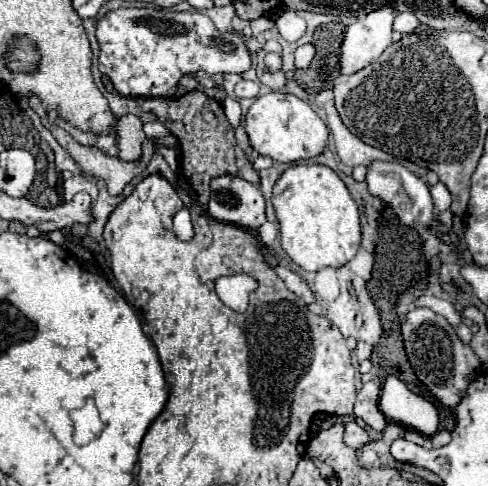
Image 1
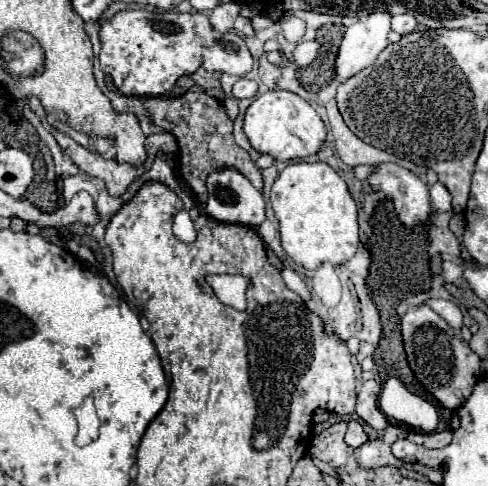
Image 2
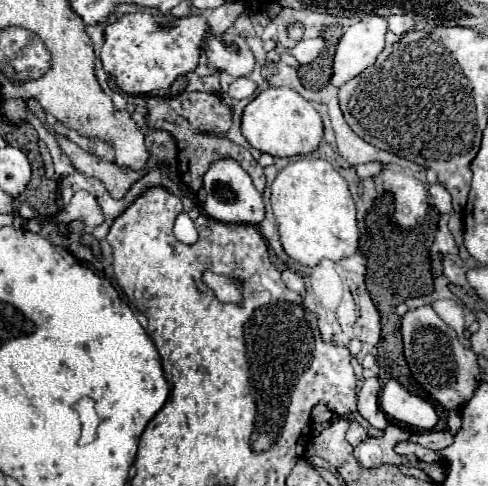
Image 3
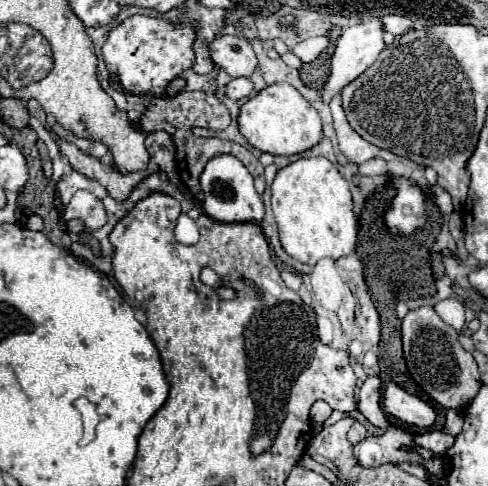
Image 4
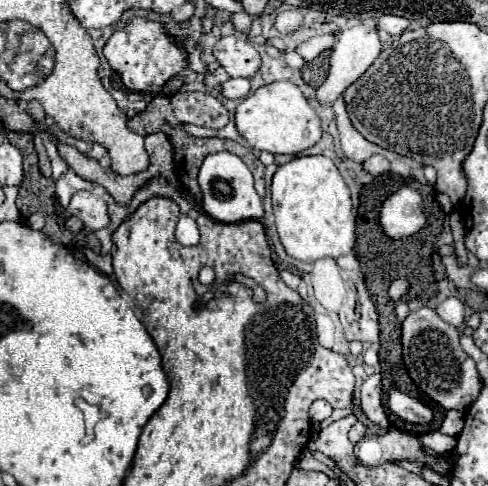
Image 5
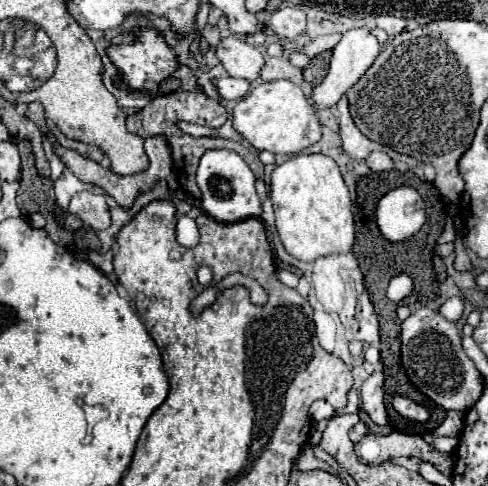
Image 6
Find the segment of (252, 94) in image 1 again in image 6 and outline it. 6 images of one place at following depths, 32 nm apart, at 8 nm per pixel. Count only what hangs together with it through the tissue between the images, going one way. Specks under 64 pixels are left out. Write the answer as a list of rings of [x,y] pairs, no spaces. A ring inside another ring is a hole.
[[[224,78],[224,80],[216,80],[218,92],[222,98],[226,100],[240,100],[248,94],[250,90],[250,82],[248,80],[238,80],[238,78]]]

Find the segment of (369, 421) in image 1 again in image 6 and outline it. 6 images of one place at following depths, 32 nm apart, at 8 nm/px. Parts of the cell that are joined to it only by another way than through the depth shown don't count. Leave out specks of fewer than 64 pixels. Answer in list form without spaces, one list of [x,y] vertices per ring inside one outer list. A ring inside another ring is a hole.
[[[370,376],[360,388],[362,410],[378,426],[388,426],[388,414],[384,408],[384,380],[382,376]]]

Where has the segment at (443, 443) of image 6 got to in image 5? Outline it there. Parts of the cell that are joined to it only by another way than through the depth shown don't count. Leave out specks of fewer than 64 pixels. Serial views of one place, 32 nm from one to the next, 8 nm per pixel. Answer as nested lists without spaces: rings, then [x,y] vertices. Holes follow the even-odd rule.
[[[440,432],[422,434],[422,436],[418,436],[418,440],[424,444],[426,450],[430,450],[434,454],[446,454],[446,452],[450,452],[456,446],[456,438],[440,434]]]

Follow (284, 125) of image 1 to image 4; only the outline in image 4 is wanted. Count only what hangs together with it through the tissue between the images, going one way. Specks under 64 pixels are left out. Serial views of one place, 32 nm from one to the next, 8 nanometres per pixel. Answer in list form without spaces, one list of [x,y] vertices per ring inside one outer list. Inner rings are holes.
[[[290,84],[266,86],[254,94],[242,108],[238,116],[242,136],[260,152],[272,156],[294,156],[314,148],[322,140],[322,120],[316,108]]]

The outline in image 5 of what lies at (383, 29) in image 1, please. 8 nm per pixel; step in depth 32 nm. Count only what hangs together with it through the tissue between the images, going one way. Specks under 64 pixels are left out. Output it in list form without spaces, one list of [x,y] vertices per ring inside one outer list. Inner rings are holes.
[[[360,24],[360,26],[352,26],[344,32],[340,32],[338,40],[334,44],[334,50],[332,50],[328,78],[316,90],[316,98],[324,104],[332,104],[354,80],[358,80],[372,66],[372,62],[378,58],[380,52],[382,52],[382,42],[380,42],[378,28],[374,24]]]

